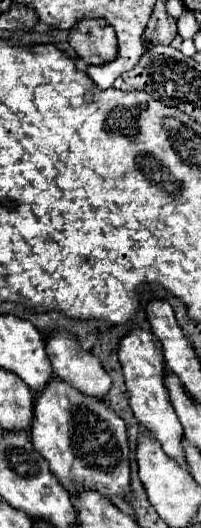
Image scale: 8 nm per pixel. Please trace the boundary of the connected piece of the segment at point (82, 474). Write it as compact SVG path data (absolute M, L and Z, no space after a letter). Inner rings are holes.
M53 376L47 386L35 394L31 442L49 462L51 472L67 492L75 494L79 488L91 488L107 498L125 498L129 484L129 444L125 422L105 400L85 396L65 380Z

